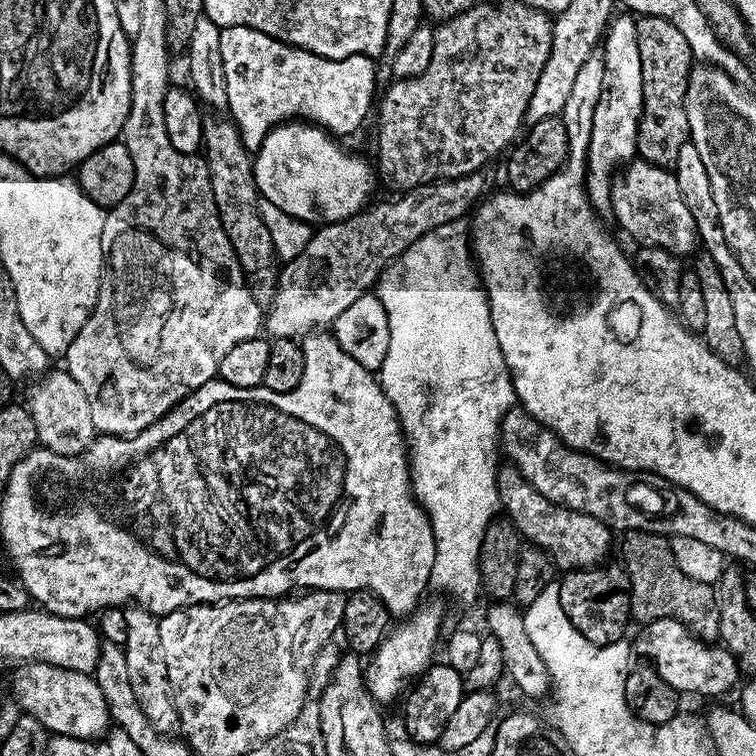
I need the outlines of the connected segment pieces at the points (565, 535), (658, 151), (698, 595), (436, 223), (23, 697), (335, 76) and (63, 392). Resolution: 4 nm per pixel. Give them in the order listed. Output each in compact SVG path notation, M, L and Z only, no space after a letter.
M507 462L496 469L496 489L503 515L515 524L516 531L527 543L541 548L557 569L594 568L605 559L603 556L612 544L614 532L598 518L542 498L542 494L538 494L538 490L526 482L524 475Z
M641 16L636 20L638 58L642 58L642 98L644 112L636 135L639 159L671 169L678 158L678 150L689 143L686 118L686 86L694 63L692 47L686 42L686 34L666 18Z
M628 530L623 536L619 559L630 578L632 620L643 626L655 620L670 618L685 624L694 636L709 642L715 641L720 635L715 587L706 582L694 582L686 578L682 570L678 570L669 537L643 530Z
M478 171L459 176L457 180L419 184L393 204L373 203L349 220L317 227L302 254L279 269L276 293L262 320L267 335L278 340L294 340L313 330L327 329L342 310L375 289L385 268L419 236L459 221L469 204L475 205L476 198L485 195L484 175Z
M35 662L21 663L16 670L16 677L12 680L15 707L21 713L34 717L49 733L94 740L103 737L109 731L112 716L108 712L108 703L95 675Z
M230 26L229 28L220 29L222 34L222 66L226 70L226 98L228 106L227 115L238 126L238 134L242 134L242 142L248 147L249 152L255 153L262 146L262 142L266 138L266 134L270 134L270 130L274 130L279 124L289 122L307 122L314 124L318 128L323 128L325 132L336 138L345 138L351 132L356 132L364 124L364 119L368 116L368 111L373 111L374 99L376 92L376 63L377 61L370 56L347 56L341 60L331 60L325 56L319 56L313 52L307 52L301 48L295 48L293 44L283 44L280 40L270 38L270 34L262 34L262 30L254 30L250 26Z
M67 370L49 371L35 381L32 393L26 399L28 413L34 418L36 439L43 447L59 456L79 457L92 447L92 441L98 433L94 426L94 418L90 414L90 402L86 402L86 394L82 386L74 382Z

